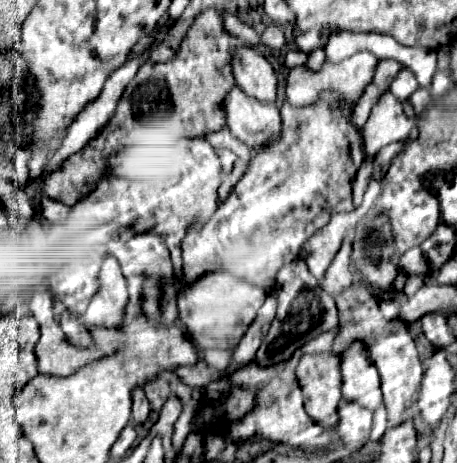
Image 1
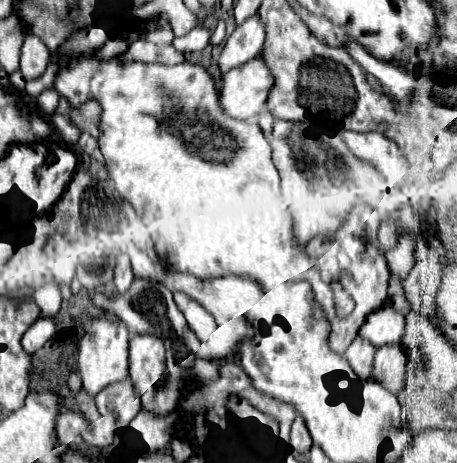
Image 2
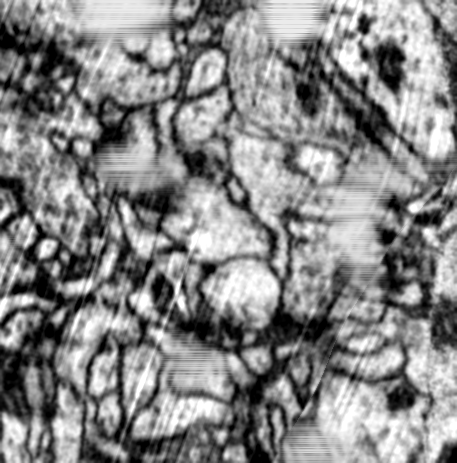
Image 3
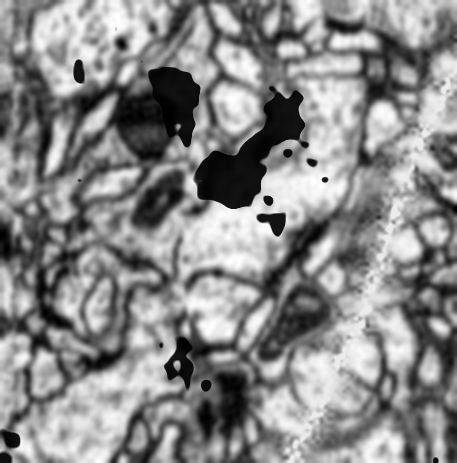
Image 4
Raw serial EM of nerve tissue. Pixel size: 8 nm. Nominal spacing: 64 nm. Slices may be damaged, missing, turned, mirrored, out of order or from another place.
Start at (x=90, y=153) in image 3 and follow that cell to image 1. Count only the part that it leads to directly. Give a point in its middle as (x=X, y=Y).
(x=384, y=157)

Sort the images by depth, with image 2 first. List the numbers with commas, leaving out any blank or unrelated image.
2, 4, 1, 3

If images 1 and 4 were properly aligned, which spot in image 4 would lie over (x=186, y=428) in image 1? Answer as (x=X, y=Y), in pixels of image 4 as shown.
(x=183, y=448)

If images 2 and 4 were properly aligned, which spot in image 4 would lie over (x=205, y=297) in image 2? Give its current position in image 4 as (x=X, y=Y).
(x=244, y=303)

